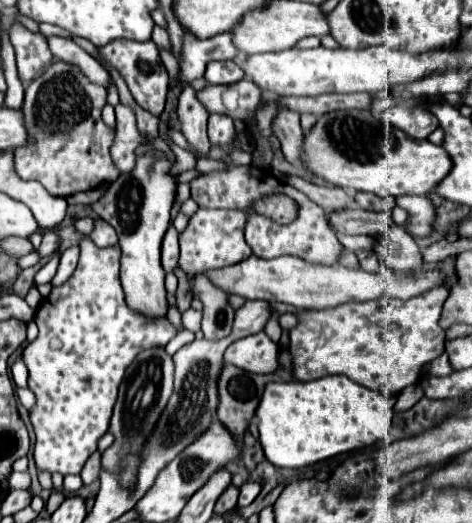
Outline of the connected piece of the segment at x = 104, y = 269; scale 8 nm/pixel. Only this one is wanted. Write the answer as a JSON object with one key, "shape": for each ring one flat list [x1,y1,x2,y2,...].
{"shape":[[83,236,79,242,81,258,75,274,71,274,63,286,53,286,49,298,45,298,37,308,35,324,39,328,39,336,23,350,23,362,29,368,29,388,37,398,35,406,29,410,29,420,37,436,33,450,35,464,39,470,61,472,63,476,79,474,87,458,97,450,97,440,109,428,111,412,117,400,117,386,123,380,125,368,141,350,165,346,177,334,169,320,145,324,143,316,127,308,119,282,119,246,97,248,89,240,89,236]]}

